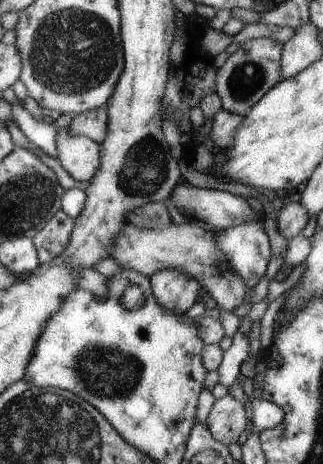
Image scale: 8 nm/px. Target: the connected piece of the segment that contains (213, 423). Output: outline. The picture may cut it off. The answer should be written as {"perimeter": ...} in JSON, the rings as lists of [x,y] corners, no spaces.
{"perimeter":[[[227,394],[214,399],[208,415],[204,420],[210,435],[226,447],[237,442],[237,436],[241,434],[247,422],[243,403]]]}

